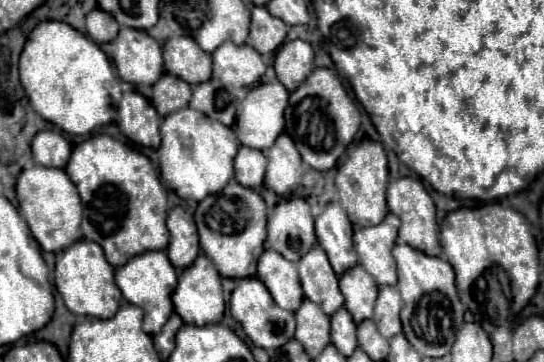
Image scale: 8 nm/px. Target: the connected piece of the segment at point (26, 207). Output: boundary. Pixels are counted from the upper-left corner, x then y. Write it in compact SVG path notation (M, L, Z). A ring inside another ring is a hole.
M34 165L30 169L24 169L16 183L16 197L20 201L22 215L38 241L38 245L44 251L62 251L74 241L82 239L82 201L78 197L78 191L74 183L70 181L68 173L64 169L50 169L42 165Z

